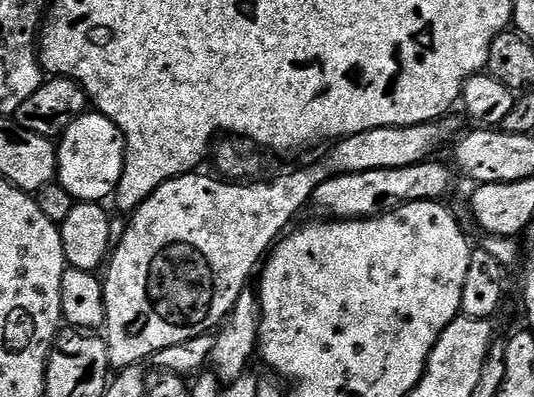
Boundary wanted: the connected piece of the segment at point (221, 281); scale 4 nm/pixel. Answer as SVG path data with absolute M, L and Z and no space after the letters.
M442 117L432 123L410 127L380 127L363 133L347 135L332 144L326 159L289 171L270 183L257 181L226 181L212 179L202 173L179 175L168 179L152 191L145 203L128 220L128 227L117 247L112 248L104 268L105 322L103 338L108 344L109 361L114 368L132 367L140 359L156 356L157 352L191 341L220 328L235 301L246 290L249 274L258 270L271 248L282 238L289 222L309 207L309 199L332 175L363 173L371 169L403 169L426 162L444 143L452 144L462 134L463 126L454 117Z

